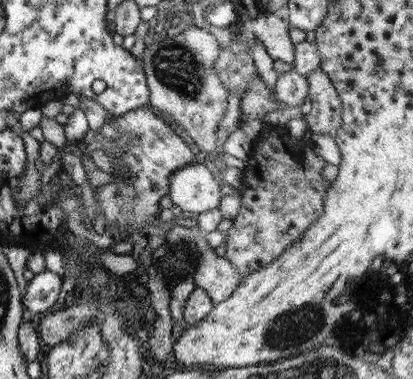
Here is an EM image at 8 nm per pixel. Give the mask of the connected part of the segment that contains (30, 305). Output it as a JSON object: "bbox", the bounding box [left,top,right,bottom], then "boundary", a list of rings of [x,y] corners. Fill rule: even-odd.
{"bbox":[21,270,63,313],"boundary":[[[48,270],[37,273],[26,284],[21,306],[30,313],[43,313],[56,302],[62,282],[63,277]]]}

